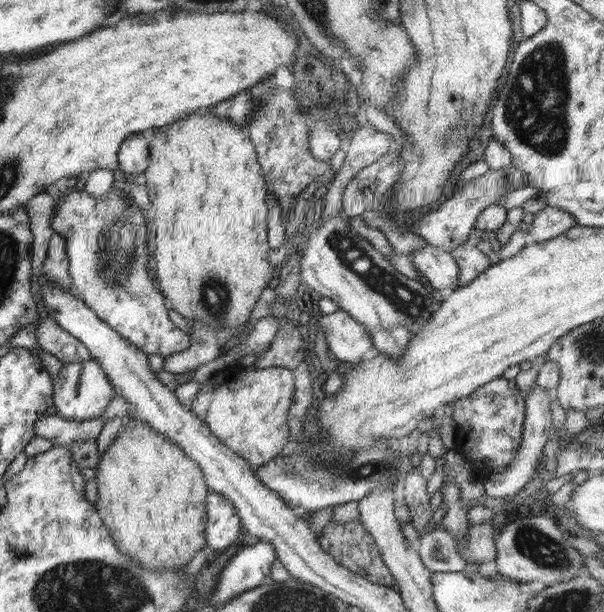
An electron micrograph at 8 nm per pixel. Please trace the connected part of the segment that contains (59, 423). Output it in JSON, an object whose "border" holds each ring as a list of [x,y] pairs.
{"border":[[[52,411],[35,422],[35,436],[48,439],[52,445],[69,448],[80,441],[98,439],[103,429],[101,418],[72,421],[58,417]]]}

